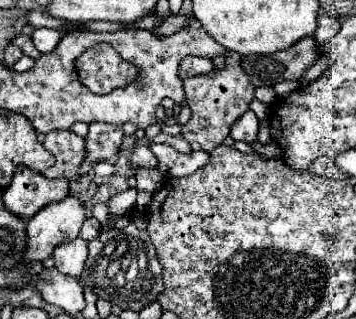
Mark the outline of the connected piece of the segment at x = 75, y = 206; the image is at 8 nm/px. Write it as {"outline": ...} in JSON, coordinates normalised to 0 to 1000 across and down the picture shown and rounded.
{"outline":[[[188,614],[166,639],[138,639],[132,652],[110,658],[81,696],[76,696],[76,784],[65,828],[87,821],[121,821],[126,809],[143,809],[149,784],[171,765],[205,759],[222,740],[228,702],[239,696],[239,652],[211,614]]]}

